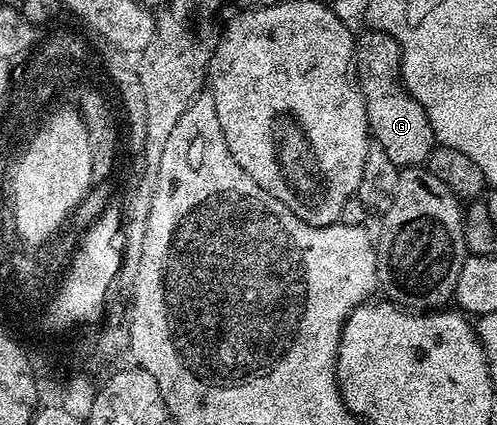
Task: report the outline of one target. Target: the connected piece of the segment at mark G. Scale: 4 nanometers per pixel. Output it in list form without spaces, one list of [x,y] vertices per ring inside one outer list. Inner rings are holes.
[[[369,28],[356,39],[357,85],[365,97],[369,133],[372,141],[399,168],[421,166],[428,163],[434,148],[433,129],[427,120],[427,112],[405,91],[401,80],[401,49],[387,32]],[[365,34],[365,35],[364,35]],[[362,36],[362,38],[361,38]]]

